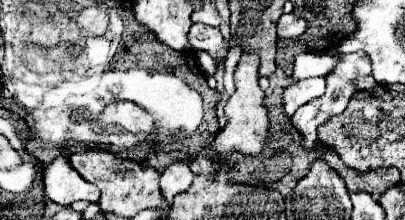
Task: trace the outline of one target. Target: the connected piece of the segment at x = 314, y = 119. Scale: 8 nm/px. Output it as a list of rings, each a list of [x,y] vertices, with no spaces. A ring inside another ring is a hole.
[[[355,52],[355,54],[339,54],[339,62],[335,64],[335,68],[331,70],[331,74],[327,76],[327,90],[321,98],[315,98],[313,102],[307,102],[305,106],[301,106],[293,116],[291,122],[297,126],[297,130],[303,134],[303,146],[305,148],[313,148],[319,140],[317,140],[317,128],[327,122],[331,116],[335,114],[343,114],[347,102],[351,100],[351,96],[347,96],[347,86],[353,86],[357,78],[371,74],[371,60],[365,52]]]

